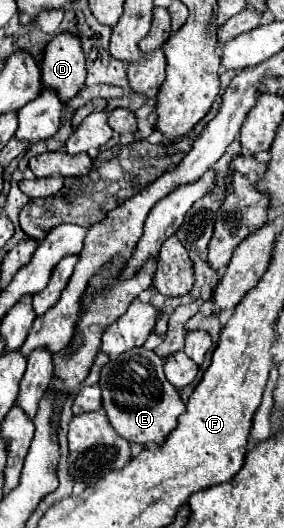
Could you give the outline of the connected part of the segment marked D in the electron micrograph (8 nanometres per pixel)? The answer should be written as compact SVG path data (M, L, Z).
M60 34L44 50L40 64L42 86L58 92L62 104L76 96L86 80L86 66L76 36Z

